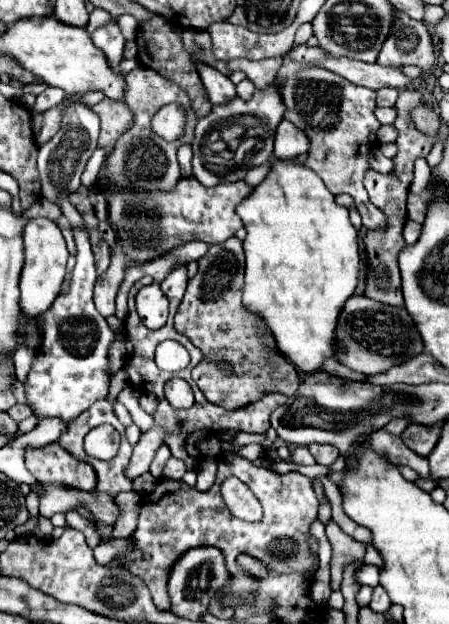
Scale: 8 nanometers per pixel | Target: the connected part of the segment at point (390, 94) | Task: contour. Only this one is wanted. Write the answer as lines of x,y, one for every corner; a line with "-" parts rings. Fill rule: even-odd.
383,88
377,90
377,106
395,106
397,90
395,88

